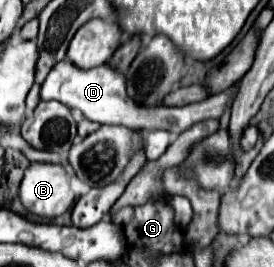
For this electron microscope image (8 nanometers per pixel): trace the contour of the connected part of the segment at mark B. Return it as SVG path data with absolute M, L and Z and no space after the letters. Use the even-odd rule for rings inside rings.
M32 162L20 184L20 202L34 216L62 216L74 202L68 172L56 164Z

